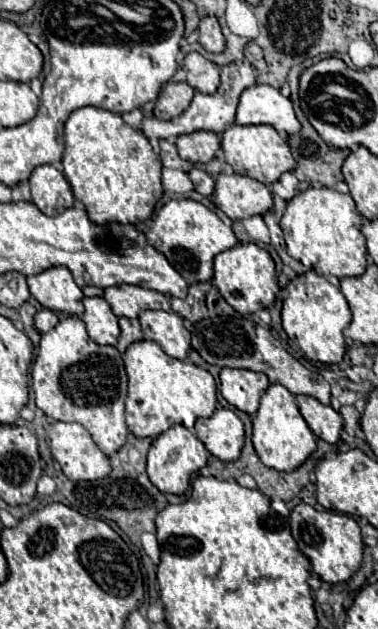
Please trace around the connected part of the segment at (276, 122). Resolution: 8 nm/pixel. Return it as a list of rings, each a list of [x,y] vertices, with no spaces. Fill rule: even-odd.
[[[252,85],[242,91],[238,111],[238,125],[272,125],[276,131],[288,135],[300,131],[300,123],[294,115],[292,101],[270,85]]]

